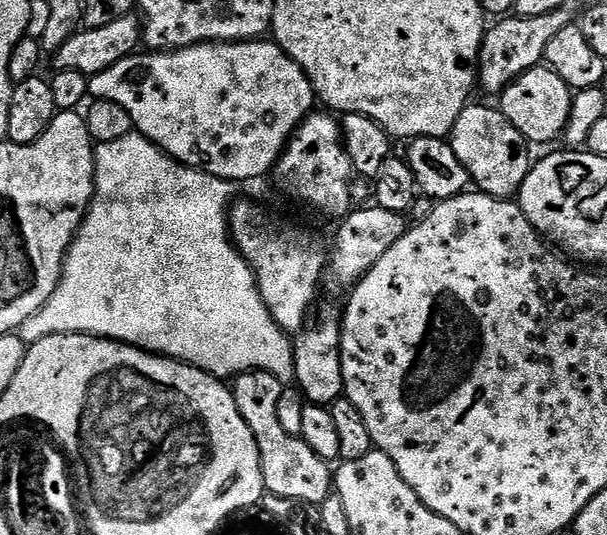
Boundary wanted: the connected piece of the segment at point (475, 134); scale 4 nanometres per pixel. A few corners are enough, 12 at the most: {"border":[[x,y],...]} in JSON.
{"border":[[467,105],[449,133],[471,184],[513,200],[531,144],[497,106]]}

